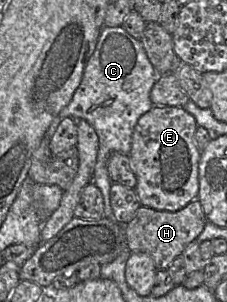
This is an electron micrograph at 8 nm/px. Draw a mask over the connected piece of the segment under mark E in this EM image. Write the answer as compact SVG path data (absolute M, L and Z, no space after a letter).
M153 106L139 118L132 135L130 160L141 205L176 212L198 198L201 150L195 139L197 128L195 117L181 106Z

